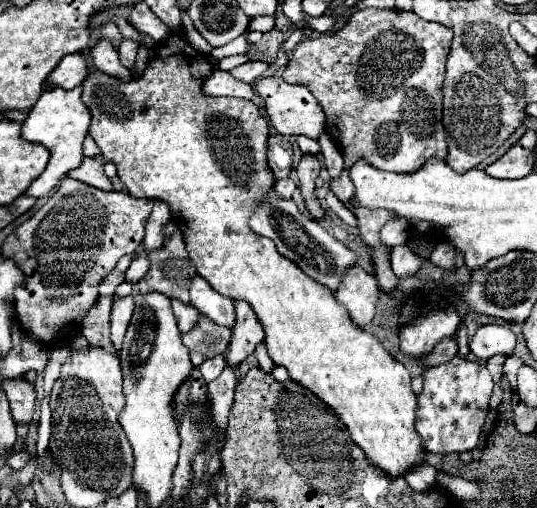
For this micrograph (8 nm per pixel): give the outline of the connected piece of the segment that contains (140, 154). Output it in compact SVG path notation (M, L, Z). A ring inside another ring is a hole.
M173 32L165 42L161 42L155 50L153 50L153 58L145 70L145 74L141 78L131 78L129 82L119 82L117 78L113 76L107 76L99 70L91 72L81 88L83 88L83 102L89 106L91 110L91 126L89 126L89 136L95 140L95 144L101 148L101 154L105 160L109 162L115 162L117 164L117 174L119 174L119 180L127 186L129 194L135 196L135 198L155 198L155 200L165 200L169 202L171 206L171 214L173 214L173 220L177 222L177 226L181 228L183 236L185 236L185 244L187 244L187 252L189 252L189 258L193 260L197 272L201 278L205 278L219 294L231 298L231 300L245 300L251 304L251 308L255 310L255 314L259 316L261 324L263 324L263 330L265 330L265 346L269 350L269 356L271 360L277 364L277 366L285 366L291 380L295 380L297 384L301 384L303 388L307 388L309 392L313 392L319 400L323 400L325 404L329 404L329 408L333 408L333 412L337 412L337 416L343 420L343 424L347 426L349 434L351 434L351 440L363 448L365 456L369 458L369 462L377 464L381 470L385 470L391 478L397 478L397 476L403 476L409 468L413 468L415 464L423 462L423 456L425 456L425 450L421 446L421 440L419 440L419 434L415 432L415 412L417 412L417 396L413 394L411 390L411 376L407 372L407 368L395 360L385 348L383 344L379 342L379 338L375 334L369 334L365 330L361 330L357 324L353 324L349 312L335 300L333 292L329 292L329 288L325 288L323 284L319 282L313 282L313 278L309 278L305 272L301 272L301 268L297 264L293 264L291 260L283 258L275 244L269 240L269 238L263 238L259 234L255 234L251 228L249 228L249 218L251 218L251 212L253 208L257 206L257 202L261 202L261 198L269 192L269 186L273 182L273 172L267 164L267 136L269 136L269 124L267 120L259 114L257 106L251 102L251 100L229 100L229 98L207 98L203 92L201 92L201 84L203 80L211 74L211 68L209 64L205 62L205 56L199 54L197 50L193 50L189 46L189 42L183 38L183 32Z

